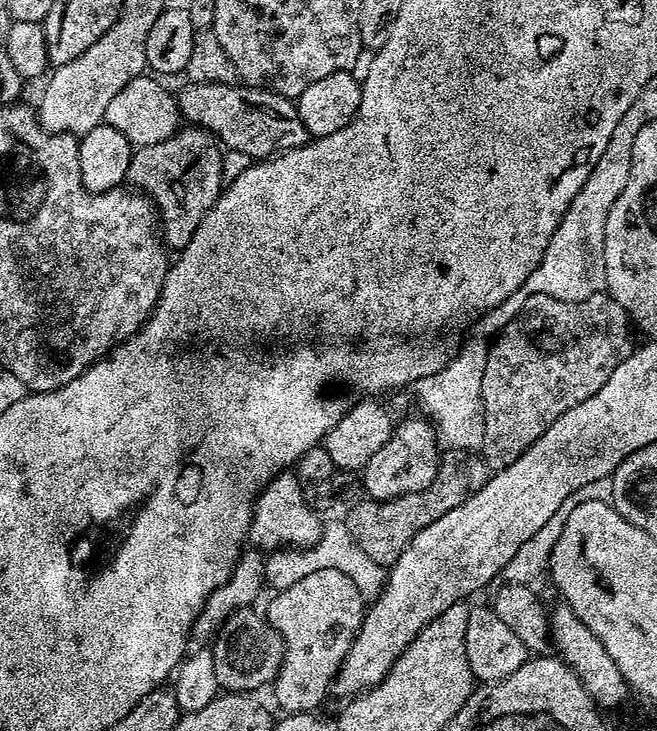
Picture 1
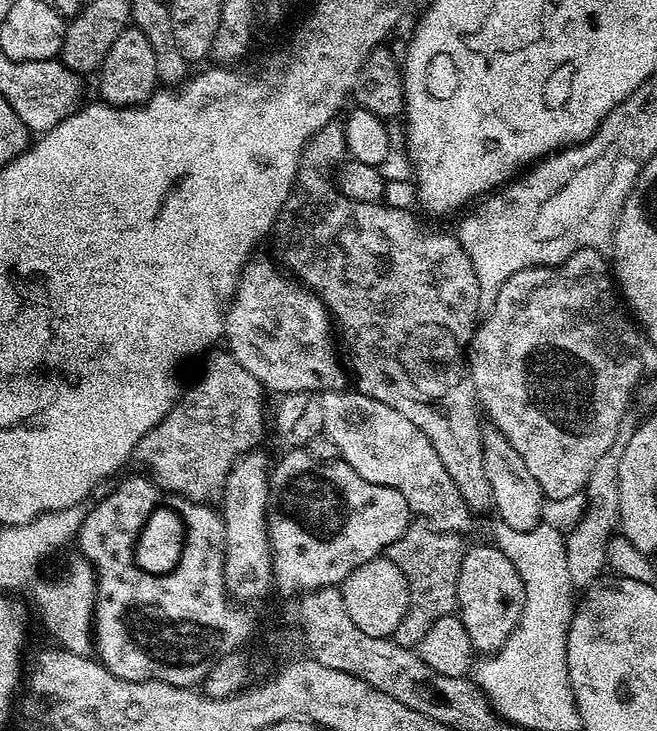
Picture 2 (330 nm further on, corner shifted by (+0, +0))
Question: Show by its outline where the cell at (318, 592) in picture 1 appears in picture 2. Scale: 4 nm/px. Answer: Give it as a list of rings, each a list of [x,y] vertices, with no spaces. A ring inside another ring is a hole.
[[[387,555],[375,556],[370,562],[362,562],[358,570],[354,570],[344,579],[342,585],[346,614],[362,630],[362,634],[370,634],[370,638],[389,638],[398,630],[398,622],[406,618],[406,610],[410,602],[410,590],[402,570],[388,560]]]

